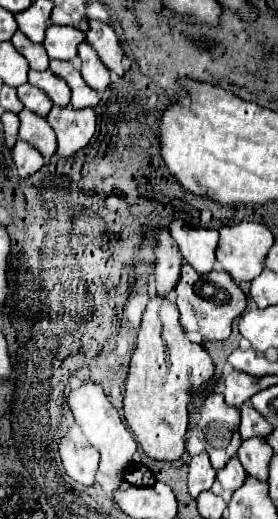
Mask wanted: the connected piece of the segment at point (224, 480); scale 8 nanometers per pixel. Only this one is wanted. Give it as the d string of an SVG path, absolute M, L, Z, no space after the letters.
M231 457L227 463L225 463L225 469L219 469L217 471L217 479L221 481L221 485L227 489L227 491L235 491L237 487L243 485L247 473L241 465L241 461L237 457Z

